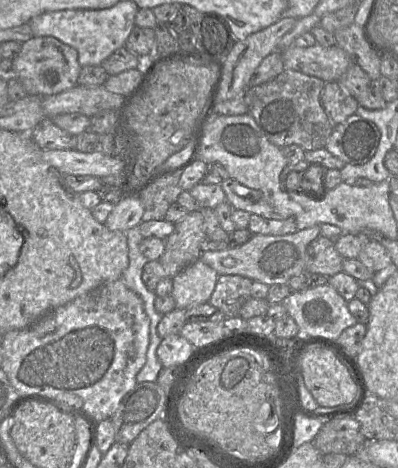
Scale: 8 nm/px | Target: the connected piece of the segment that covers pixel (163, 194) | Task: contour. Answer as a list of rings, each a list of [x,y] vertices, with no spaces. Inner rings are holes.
[[[182,171],[159,178],[149,185],[140,195],[144,206],[142,221],[165,220],[169,207],[177,202],[178,196],[183,191],[179,185]]]

